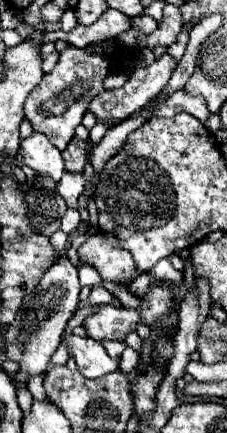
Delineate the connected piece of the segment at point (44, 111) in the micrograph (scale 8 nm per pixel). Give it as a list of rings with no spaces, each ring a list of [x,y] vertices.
[[[67,46],[57,66],[43,76],[43,84],[31,92],[25,104],[25,118],[31,120],[33,130],[43,132],[51,144],[55,144],[59,150],[65,150],[71,138],[75,136],[75,128],[81,124],[85,112],[89,110],[91,100],[103,92],[103,80],[105,76],[117,68],[117,54],[93,54],[89,48],[75,48]]]

